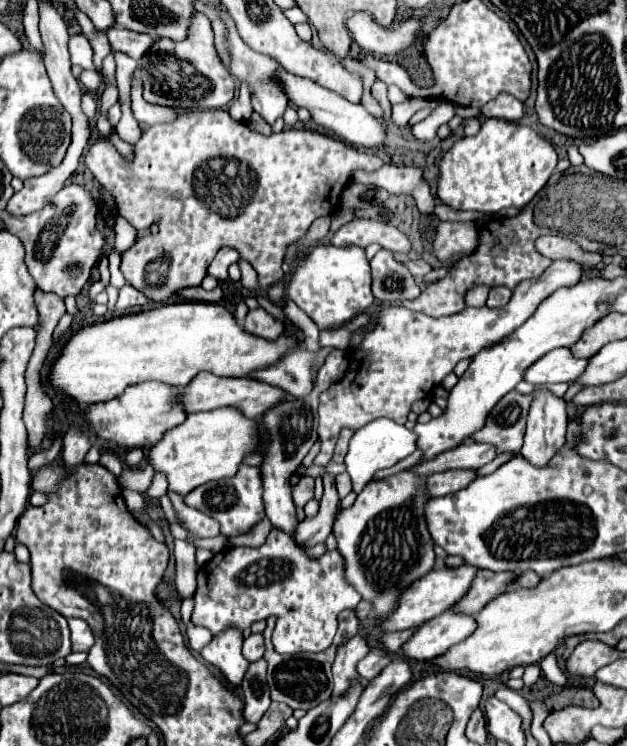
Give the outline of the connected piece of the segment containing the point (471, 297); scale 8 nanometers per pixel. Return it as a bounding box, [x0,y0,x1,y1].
[465,285,489,307]

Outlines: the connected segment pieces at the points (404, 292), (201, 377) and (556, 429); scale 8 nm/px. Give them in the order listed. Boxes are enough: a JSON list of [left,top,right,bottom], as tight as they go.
[[371,249,421,303],[183,371,287,419],[521,387,567,467]]

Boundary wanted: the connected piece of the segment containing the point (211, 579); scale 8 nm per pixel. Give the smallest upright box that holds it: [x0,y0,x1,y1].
[193,529,361,653]

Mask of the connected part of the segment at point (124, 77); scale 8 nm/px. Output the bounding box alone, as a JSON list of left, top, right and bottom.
[115,53,137,93]

